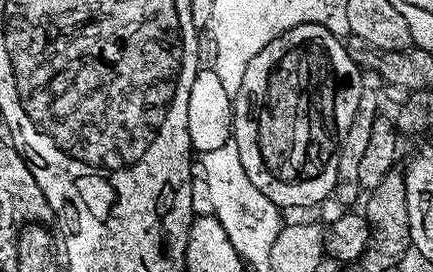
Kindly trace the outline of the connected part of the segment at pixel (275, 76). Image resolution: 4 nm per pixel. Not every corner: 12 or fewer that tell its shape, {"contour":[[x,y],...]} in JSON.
{"contour":[[280,34],[232,98],[232,148],[279,209],[333,193],[360,65]]}

